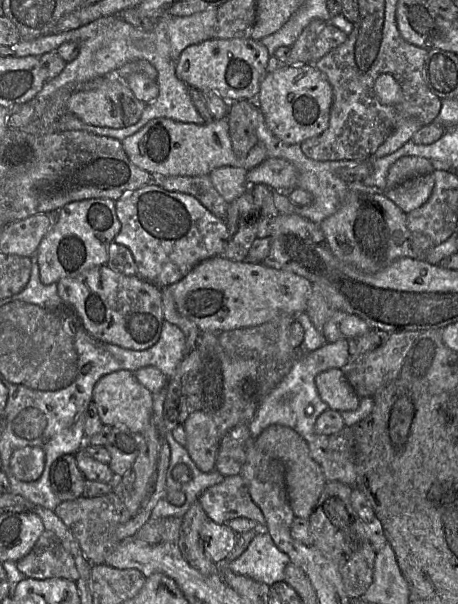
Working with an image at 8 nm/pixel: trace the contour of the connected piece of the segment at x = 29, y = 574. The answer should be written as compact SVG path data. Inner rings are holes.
M44 530L30 552L16 562L16 568L26 578L63 578L76 582L79 574L74 559L59 538Z

